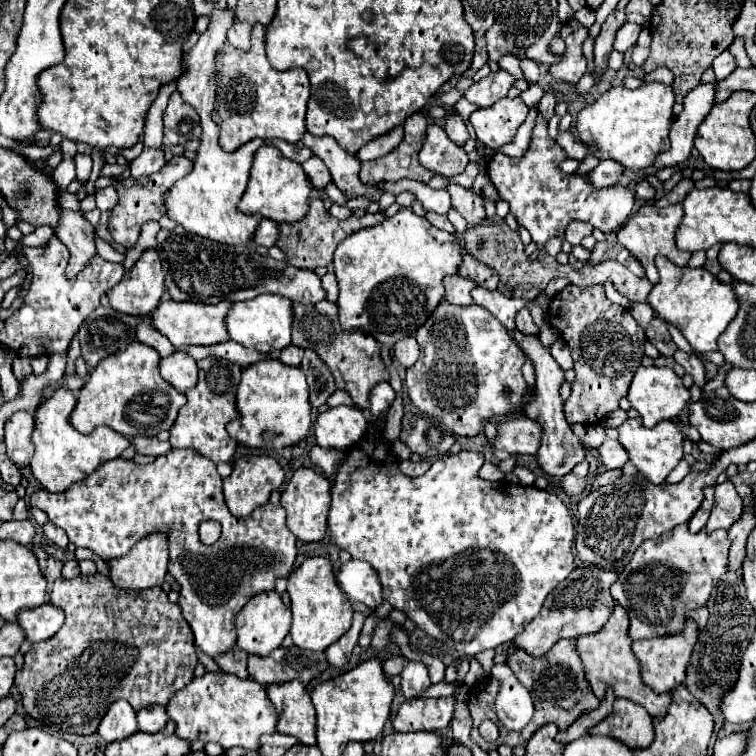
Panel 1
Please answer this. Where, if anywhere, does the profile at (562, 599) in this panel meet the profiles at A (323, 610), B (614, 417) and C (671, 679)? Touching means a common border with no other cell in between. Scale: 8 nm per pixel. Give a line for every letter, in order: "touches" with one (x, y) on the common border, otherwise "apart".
A: apart
B: apart
C: apart

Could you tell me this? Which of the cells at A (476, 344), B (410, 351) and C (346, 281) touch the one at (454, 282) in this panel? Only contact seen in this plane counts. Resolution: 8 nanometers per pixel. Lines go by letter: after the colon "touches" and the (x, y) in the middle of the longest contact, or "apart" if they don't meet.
A: touches (456, 304)
B: apart
C: touches (443, 284)

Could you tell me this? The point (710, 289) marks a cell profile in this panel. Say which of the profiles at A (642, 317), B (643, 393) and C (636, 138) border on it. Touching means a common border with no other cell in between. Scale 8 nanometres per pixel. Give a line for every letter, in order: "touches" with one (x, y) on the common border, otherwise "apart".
A: touches (651, 307)
B: apart
C: apart

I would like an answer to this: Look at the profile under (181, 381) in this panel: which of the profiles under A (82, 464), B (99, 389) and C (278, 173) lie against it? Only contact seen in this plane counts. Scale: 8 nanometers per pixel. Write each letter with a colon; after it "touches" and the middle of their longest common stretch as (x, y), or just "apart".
A: apart
B: touches (168, 381)
C: apart

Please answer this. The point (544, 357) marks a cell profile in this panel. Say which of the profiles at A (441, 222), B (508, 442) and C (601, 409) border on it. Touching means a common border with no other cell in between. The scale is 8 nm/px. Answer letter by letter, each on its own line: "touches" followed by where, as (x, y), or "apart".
A: apart
B: touches (540, 428)
C: touches (564, 415)

